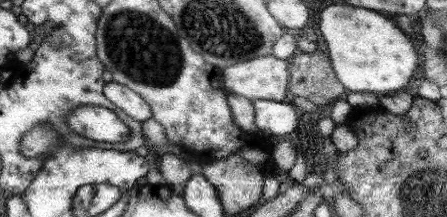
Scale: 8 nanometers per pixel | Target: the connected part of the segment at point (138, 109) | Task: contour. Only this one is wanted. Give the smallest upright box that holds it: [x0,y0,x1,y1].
[102,83,151,122]

